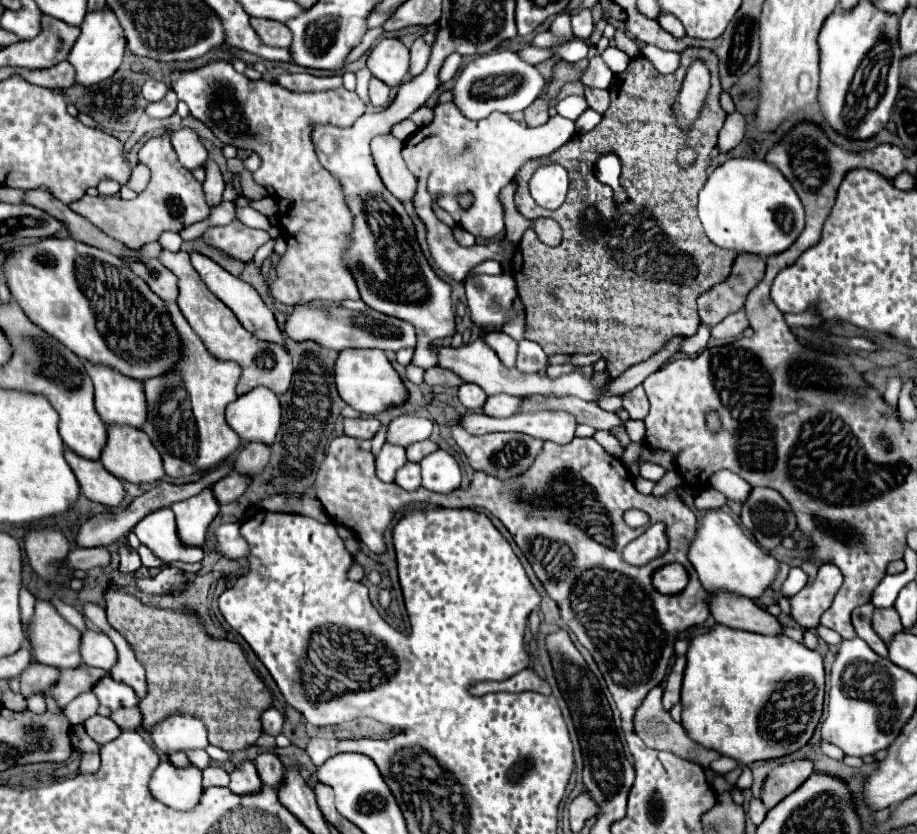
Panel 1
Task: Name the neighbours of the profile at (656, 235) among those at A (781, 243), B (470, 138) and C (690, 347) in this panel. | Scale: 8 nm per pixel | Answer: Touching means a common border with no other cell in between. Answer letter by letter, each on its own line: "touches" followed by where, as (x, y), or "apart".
A: touches (703, 227)
B: touches (544, 157)
C: touches (696, 332)

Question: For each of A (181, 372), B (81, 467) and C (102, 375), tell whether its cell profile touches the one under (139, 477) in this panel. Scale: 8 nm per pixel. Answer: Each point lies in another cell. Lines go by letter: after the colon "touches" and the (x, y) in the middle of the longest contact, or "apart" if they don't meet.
A: touches (156, 449)
B: touches (109, 471)
C: touches (126, 425)

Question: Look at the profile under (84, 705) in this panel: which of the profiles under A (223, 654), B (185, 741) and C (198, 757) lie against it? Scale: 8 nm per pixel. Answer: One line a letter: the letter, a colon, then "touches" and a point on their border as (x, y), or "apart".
A: apart
B: apart
C: apart

